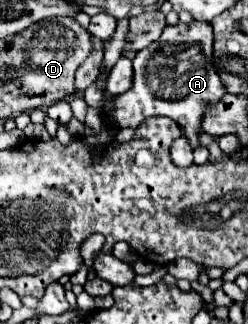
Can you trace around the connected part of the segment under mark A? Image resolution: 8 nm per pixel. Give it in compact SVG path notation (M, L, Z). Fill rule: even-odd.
M208 22L166 26L158 42L152 42L152 46L134 56L134 84L128 92L110 100L112 108L108 116L106 112L102 114L106 126L114 130L138 128L148 116L168 116L178 122L192 148L200 146L198 136L202 134L204 112L226 94L226 86L214 68L212 40L212 26Z

